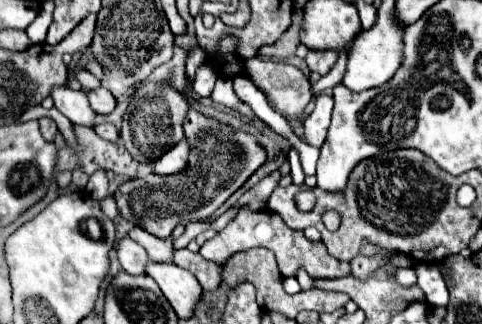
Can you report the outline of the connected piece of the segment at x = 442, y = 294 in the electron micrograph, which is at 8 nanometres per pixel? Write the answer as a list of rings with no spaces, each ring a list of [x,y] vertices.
[[[418,263],[414,268],[419,274],[417,286],[423,288],[425,299],[431,306],[447,306],[449,302],[449,292],[447,286],[443,284],[443,276],[433,264]]]

